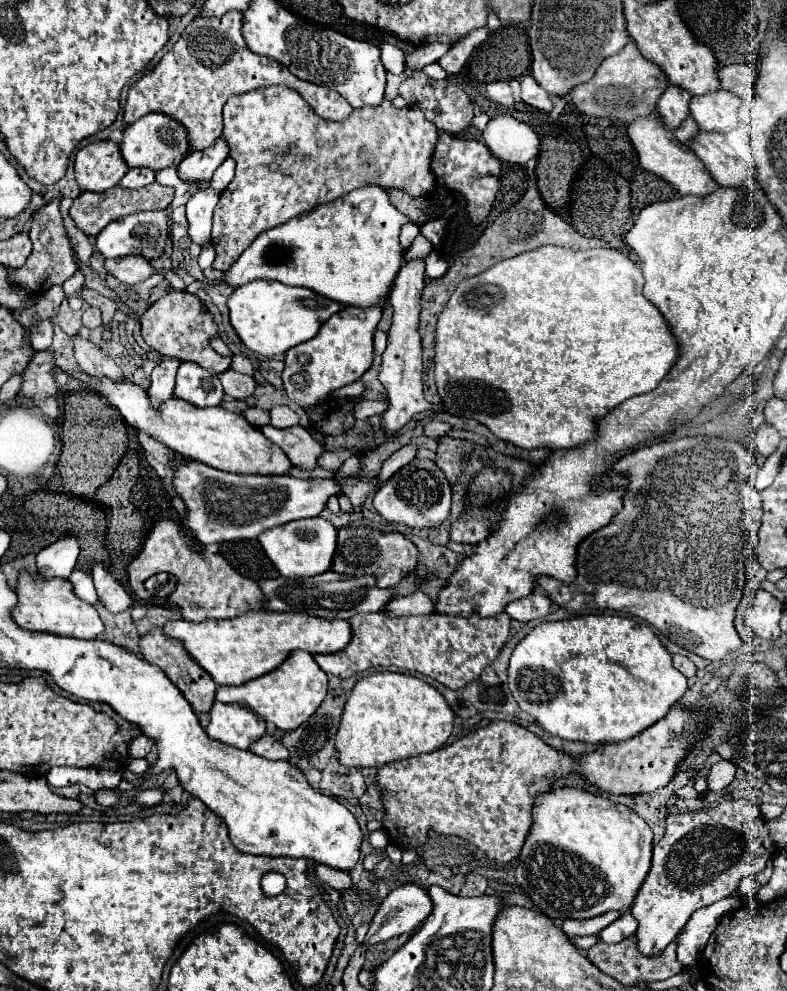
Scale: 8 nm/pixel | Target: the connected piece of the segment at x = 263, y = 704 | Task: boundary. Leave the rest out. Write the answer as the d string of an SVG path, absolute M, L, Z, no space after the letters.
M293 650L287 656L287 660L273 672L263 674L255 680L249 680L247 684L241 684L241 686L217 688L217 694L215 694L219 702L241 704L253 710L265 722L271 722L275 724L275 728L285 732L299 728L319 708L325 696L327 696L327 674L315 664L313 656L303 650Z

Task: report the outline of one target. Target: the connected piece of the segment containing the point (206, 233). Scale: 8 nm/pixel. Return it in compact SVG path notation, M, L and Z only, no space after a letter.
M203 188L197 190L187 202L189 236L201 246L209 244L211 240L211 216L217 200L219 200L219 192L215 192L213 188Z

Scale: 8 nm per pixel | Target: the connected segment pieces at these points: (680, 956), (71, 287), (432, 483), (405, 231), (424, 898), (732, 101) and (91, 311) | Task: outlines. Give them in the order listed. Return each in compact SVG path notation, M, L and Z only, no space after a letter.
M731 896L731 898L719 900L711 906L699 908L697 912L691 914L689 922L679 932L679 942L677 942L677 960L683 966L695 966L697 964L699 954L703 952L709 936L717 928L723 914L727 914L727 910L737 908L739 902L741 902L741 898L737 900L735 896Z
M76 254L74 255L75 262L77 264L77 274L73 276L73 278L69 278L65 284L63 284L63 290L65 290L65 294L69 296L69 294L75 294L75 292L79 292L81 288L83 288L83 274L81 274L81 270L79 270L79 259Z
M415 458L397 470L373 496L375 510L389 522L433 528L439 526L449 516L451 508L451 488L443 470L429 458Z
M405 224L405 226L401 228L401 246L403 246L403 256L405 256L407 248L411 246L413 238L415 238L417 234L419 234L419 226L417 226L417 224Z
M401 884L381 898L373 916L365 944L385 942L405 932L415 932L431 914L433 902L417 884Z
M729 90L713 92L713 96L695 96L691 100L691 116L703 132L727 134L737 126L741 100Z
M87 308L83 312L83 326L89 330L95 330L97 326L101 326L101 316L99 316L97 308Z

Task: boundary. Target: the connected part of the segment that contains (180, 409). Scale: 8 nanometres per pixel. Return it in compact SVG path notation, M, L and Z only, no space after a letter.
M83 374L93 384L99 386L105 392L105 398L111 402L113 408L121 412L127 424L131 424L137 430L145 430L151 434L157 442L171 448L173 452L179 452L181 456L187 456L191 460L199 460L207 466L235 472L235 474L259 474L259 476L281 476L289 474L293 468L289 456L275 446L271 440L267 440L259 428L249 424L243 416L233 414L221 406L213 408L195 408L193 404L187 404L183 400L167 400L159 412L151 408L147 402L145 390L141 390L131 380L123 380L121 384L115 384L113 380L99 380L93 376Z

